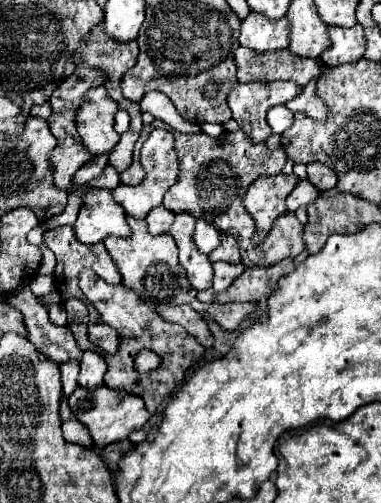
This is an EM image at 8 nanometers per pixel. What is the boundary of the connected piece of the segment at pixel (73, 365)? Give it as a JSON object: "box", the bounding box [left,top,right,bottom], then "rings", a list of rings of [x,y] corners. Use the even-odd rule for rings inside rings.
{"box":[59,360,79,396],"rings":[[[67,360],[59,364],[61,370],[61,384],[63,384],[63,394],[69,396],[77,388],[77,374],[79,374],[79,362],[77,360]]]}

